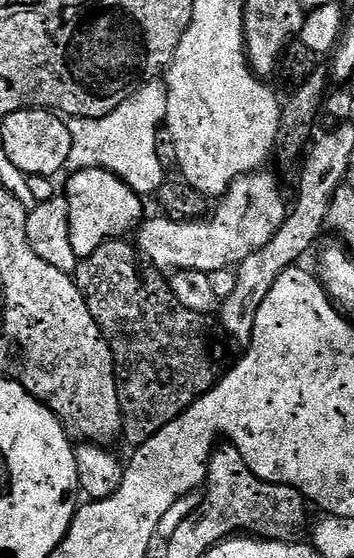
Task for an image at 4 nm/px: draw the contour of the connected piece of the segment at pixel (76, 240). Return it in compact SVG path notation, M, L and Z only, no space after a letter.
M100 168L73 170L68 179L66 196L69 203L69 241L77 260L88 259L107 239L132 227L140 215L141 196L132 191L119 177Z

